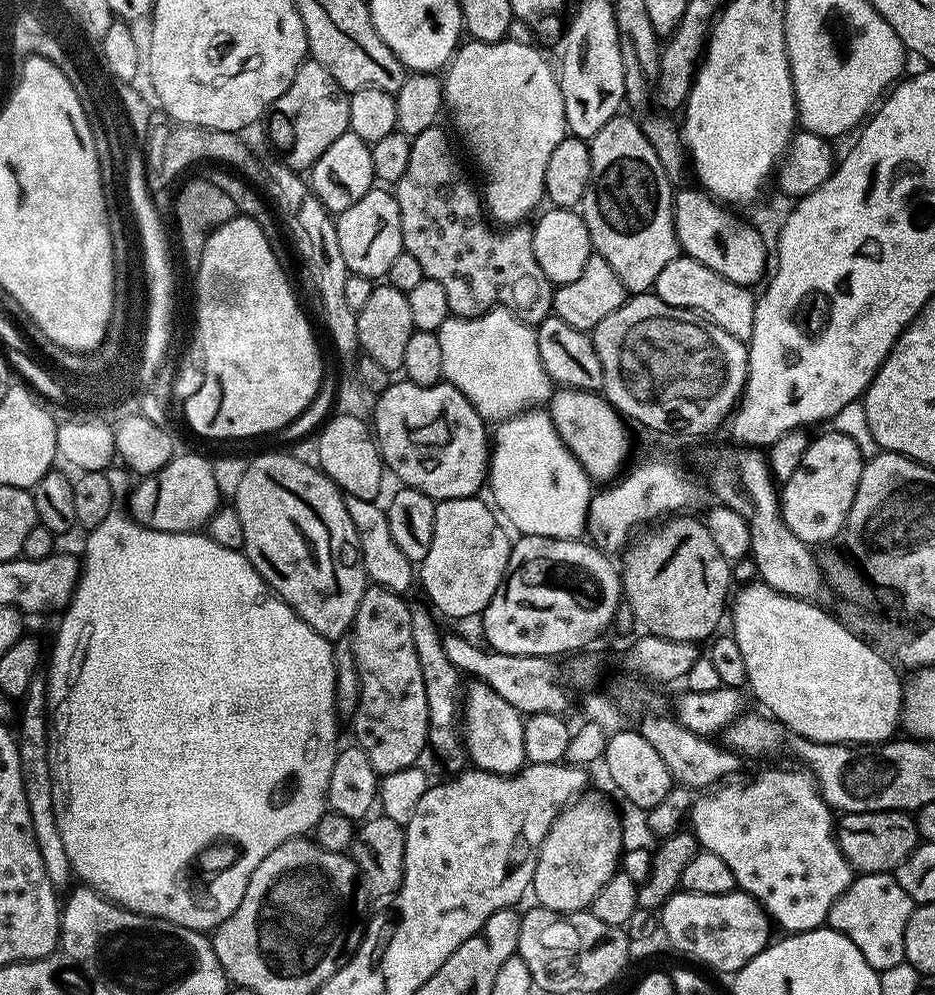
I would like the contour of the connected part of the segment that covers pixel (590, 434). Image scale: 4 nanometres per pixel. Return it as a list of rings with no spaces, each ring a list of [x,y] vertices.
[[[561,387],[553,391],[546,411],[551,416],[562,442],[572,451],[574,458],[578,458],[589,480],[612,482],[625,471],[629,463],[628,451],[632,448],[632,440],[628,437],[629,425],[603,395]]]

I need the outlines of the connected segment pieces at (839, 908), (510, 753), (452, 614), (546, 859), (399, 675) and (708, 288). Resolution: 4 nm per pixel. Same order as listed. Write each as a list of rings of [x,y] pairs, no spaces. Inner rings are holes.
[[[869,872],[853,879],[849,888],[834,902],[826,924],[838,930],[862,950],[862,958],[870,962],[870,966],[882,973],[890,970],[890,966],[905,963],[904,935],[906,922],[910,918],[914,905],[912,899],[902,890],[895,875],[886,872]]]
[[[481,682],[472,685],[462,696],[462,735],[467,759],[472,759],[481,772],[512,776],[526,763],[526,746],[522,742],[525,717],[490,686]]]
[[[476,496],[441,500],[436,505],[434,538],[426,558],[419,561],[418,584],[428,595],[427,603],[441,617],[449,616],[449,621],[483,613],[506,574],[513,541],[508,540],[509,529],[489,508]]]
[[[577,799],[560,813],[540,847],[530,892],[536,895],[535,903],[541,908],[585,911],[621,867],[625,844],[615,810],[600,800],[584,799]]]
[[[379,586],[365,587],[362,602],[358,602],[356,617],[350,629],[354,650],[354,662],[358,666],[358,678],[362,694],[358,710],[351,716],[350,724],[356,731],[355,743],[364,749],[370,766],[381,777],[406,770],[415,765],[426,752],[428,743],[428,707],[426,706],[426,682],[422,682],[422,666],[418,666],[418,650],[414,650],[414,634],[410,634],[412,608],[399,592]]]
[[[678,255],[658,274],[654,285],[654,295],[662,298],[670,306],[688,308],[714,321],[726,334],[734,334],[734,338],[742,341],[752,339],[754,330],[754,310],[757,293],[749,285],[730,282],[730,278],[722,278],[718,270],[710,270],[710,266],[702,266],[694,258]]]

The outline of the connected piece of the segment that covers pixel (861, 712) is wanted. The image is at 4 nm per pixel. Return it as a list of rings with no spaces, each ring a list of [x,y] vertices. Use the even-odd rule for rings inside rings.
[[[763,582],[755,583],[746,585],[737,596],[735,593],[734,599],[731,601],[730,620],[732,616],[732,628],[730,628],[730,634],[738,642],[738,646],[742,650],[742,658],[746,662],[747,691],[749,693],[752,691],[756,695],[757,702],[765,708],[761,709],[771,719],[775,720],[777,724],[787,729],[792,736],[801,736],[819,744],[883,744],[893,739],[902,724],[902,707],[905,690],[902,680],[900,684],[899,674],[901,675],[901,673],[894,667],[893,661],[889,657],[888,661],[882,653],[875,652],[872,649],[875,647],[869,641],[865,640],[862,636],[854,635],[833,613],[831,616],[826,609],[819,608],[821,606],[819,603],[787,596]]]

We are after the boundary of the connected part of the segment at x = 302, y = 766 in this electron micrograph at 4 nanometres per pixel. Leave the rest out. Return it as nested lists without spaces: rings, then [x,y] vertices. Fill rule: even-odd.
[[[113,510],[106,518],[102,518],[99,526],[87,533],[80,578],[63,613],[64,621],[56,632],[52,665],[48,672],[46,668],[48,712],[50,728],[54,733],[54,814],[58,818],[62,843],[66,846],[66,858],[70,858],[75,879],[76,876],[80,879],[77,881],[100,893],[104,899],[143,916],[169,920],[171,924],[181,924],[184,928],[212,930],[222,917],[238,910],[238,902],[242,902],[242,894],[246,894],[246,882],[250,882],[250,874],[254,874],[258,862],[262,862],[270,850],[282,846],[282,842],[311,833],[328,808],[330,773],[334,771],[338,751],[338,717],[334,698],[336,679],[332,653],[334,644],[314,631],[281,596],[272,591],[243,551],[218,546],[218,542],[199,531],[159,532],[143,528],[121,512]],[[288,779],[296,783],[296,789],[288,796],[288,808],[275,808],[272,795],[276,787]],[[215,840],[233,840],[244,851],[229,868],[222,869],[213,878],[208,888],[208,896],[213,906],[220,911],[219,914],[195,908],[188,901],[188,892],[184,889],[184,871],[188,863]]]

